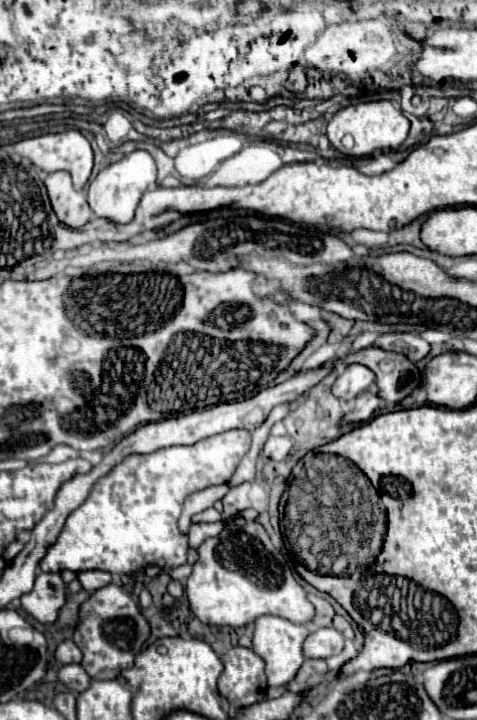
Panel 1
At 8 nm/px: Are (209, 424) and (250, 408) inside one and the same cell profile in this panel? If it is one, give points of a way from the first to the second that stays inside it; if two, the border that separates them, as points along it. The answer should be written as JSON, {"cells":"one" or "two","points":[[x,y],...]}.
{"cells":"one","points":[[229,416]]}

